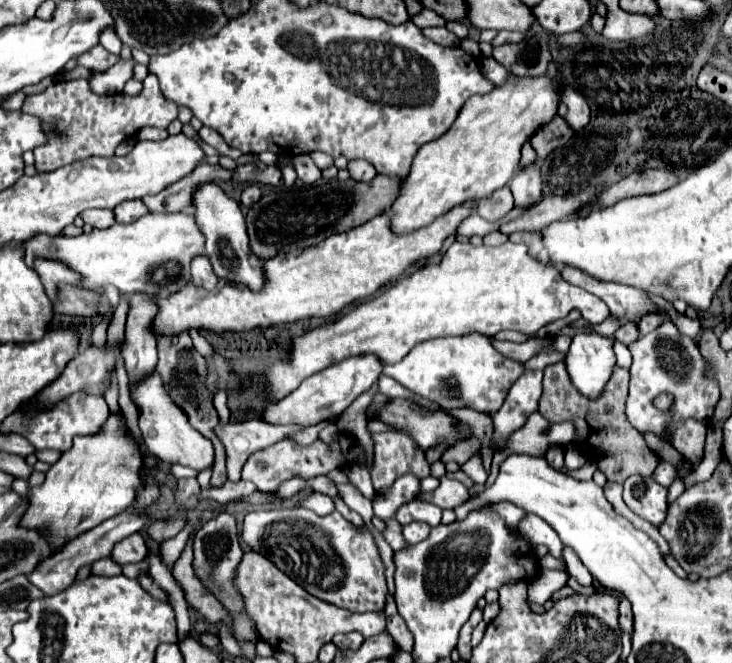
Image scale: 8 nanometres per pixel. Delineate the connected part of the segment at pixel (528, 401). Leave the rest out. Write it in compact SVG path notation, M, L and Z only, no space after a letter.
M525 370L511 386L503 406L491 418L495 422L495 446L501 446L507 434L521 428L543 394L543 370Z

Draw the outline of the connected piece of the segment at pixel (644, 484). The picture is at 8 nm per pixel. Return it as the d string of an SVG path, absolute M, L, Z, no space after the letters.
M629 476L623 484L623 502L647 522L659 526L667 512L667 488L653 478Z

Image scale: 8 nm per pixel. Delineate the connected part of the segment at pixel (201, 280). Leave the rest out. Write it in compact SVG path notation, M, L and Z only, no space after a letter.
M199 254L191 260L191 282L203 286L205 290L213 290L217 284L217 276L211 268L211 262L205 254Z

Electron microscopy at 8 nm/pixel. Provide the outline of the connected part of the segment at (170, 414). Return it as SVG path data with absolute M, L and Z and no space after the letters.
M151 374L143 382L139 382L137 388L131 390L131 400L141 408L139 428L143 434L143 442L151 454L155 454L161 462L183 464L183 466L189 466L197 472L213 466L213 460L215 460L213 442L203 438L203 434L199 434L187 422L187 416L183 414L183 410L179 406L175 406L175 402L169 398L167 390L163 388L159 374Z

